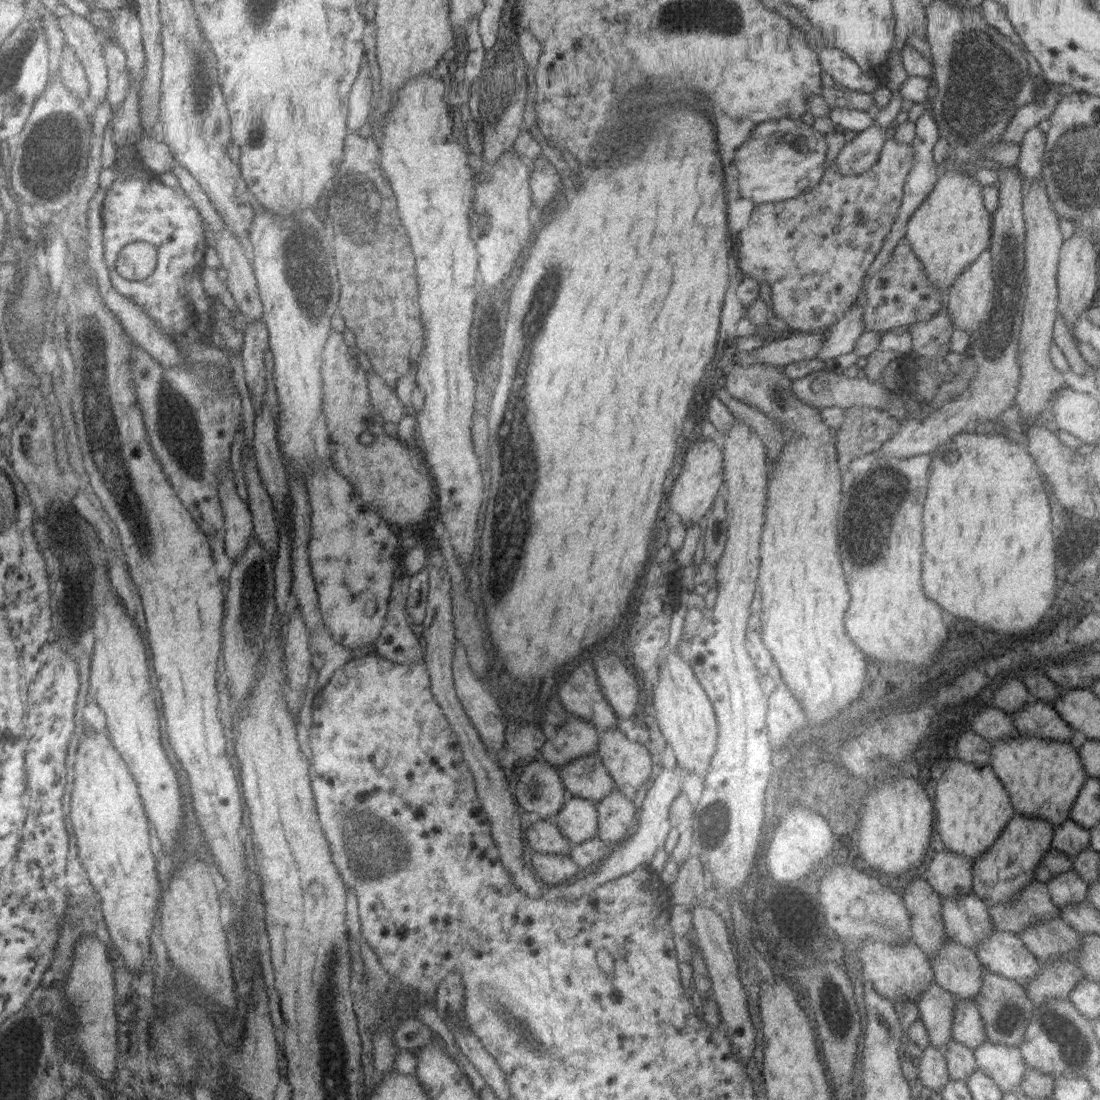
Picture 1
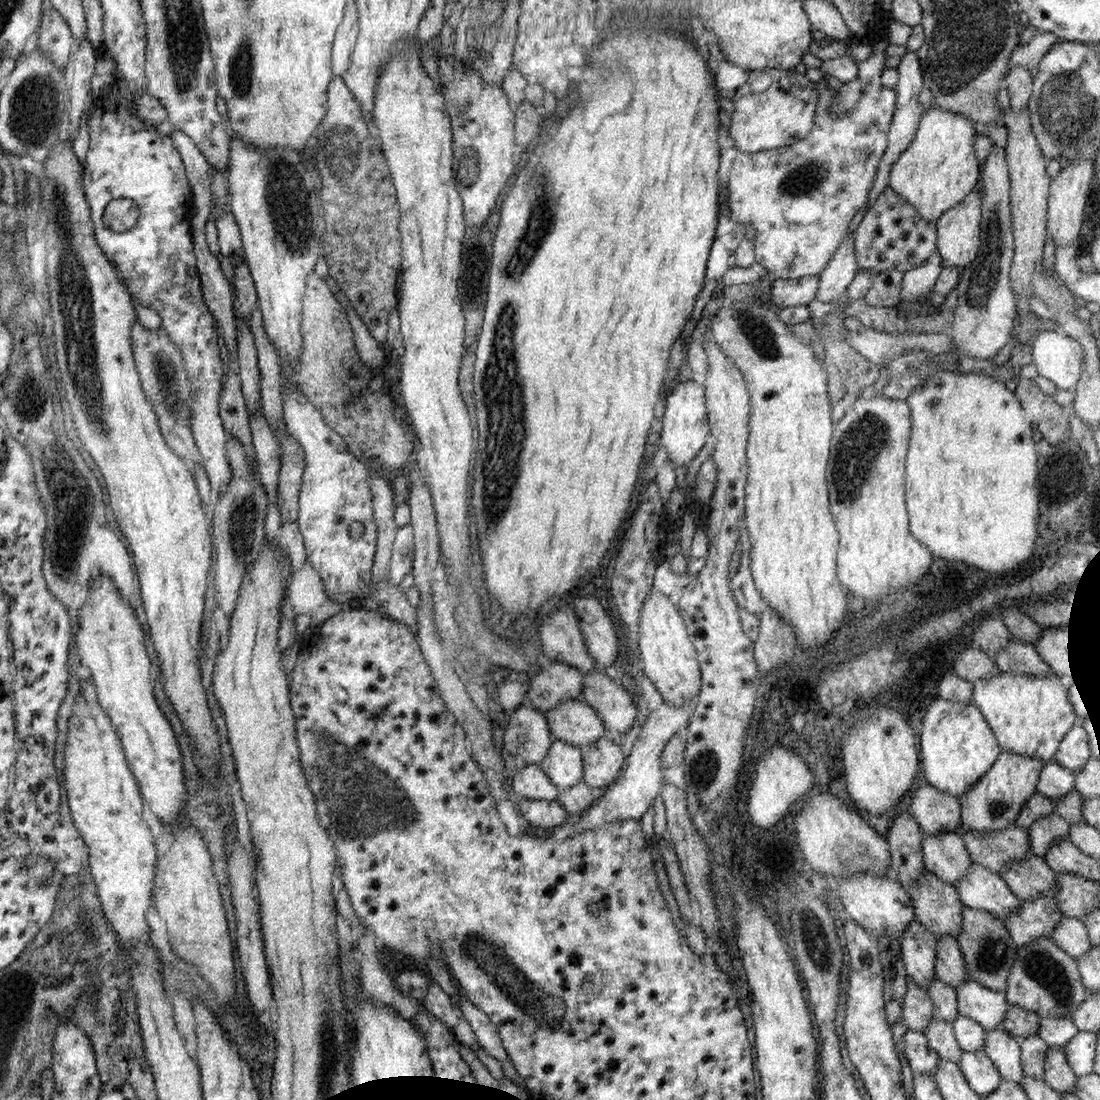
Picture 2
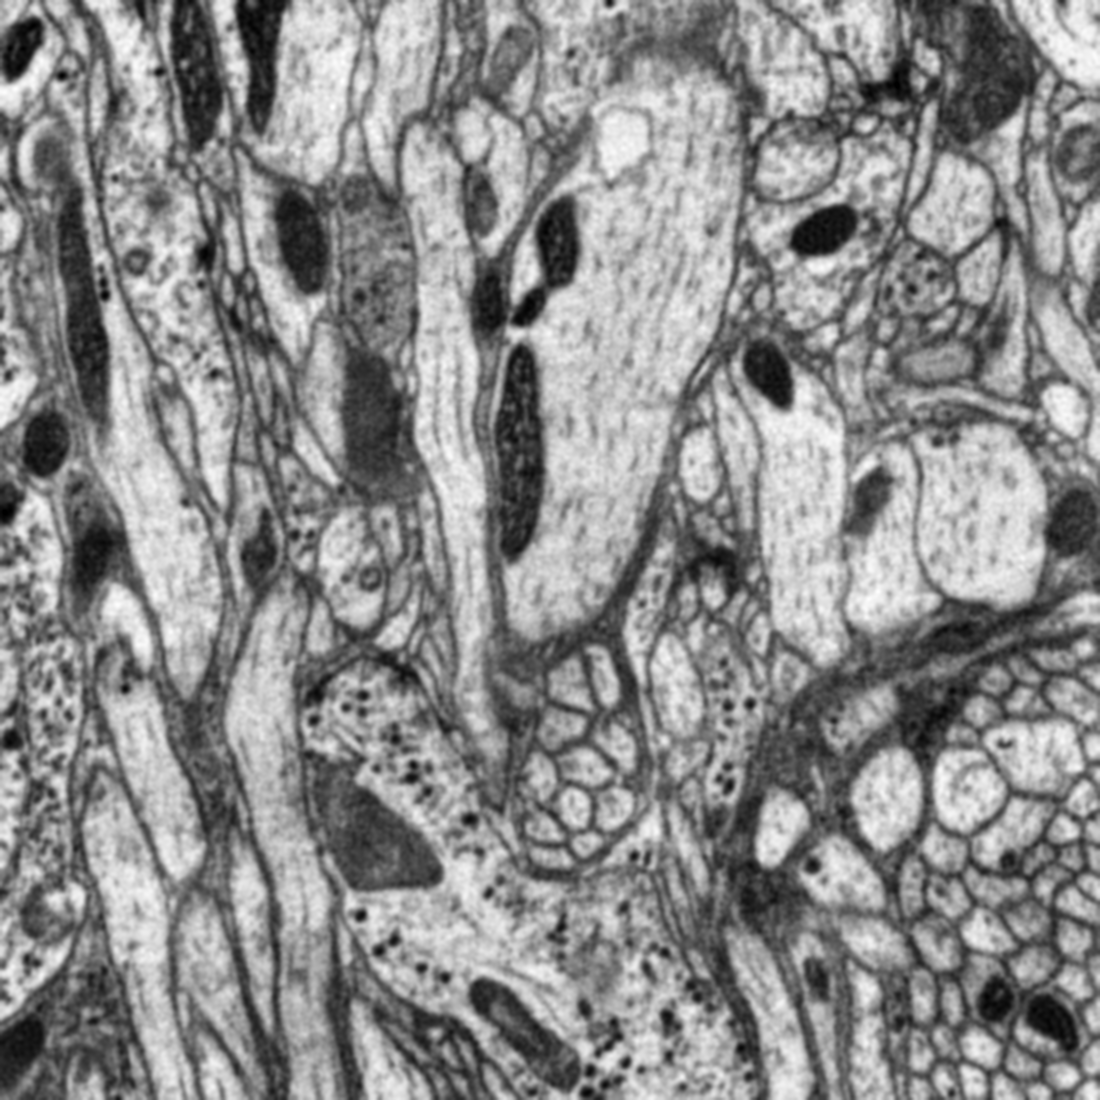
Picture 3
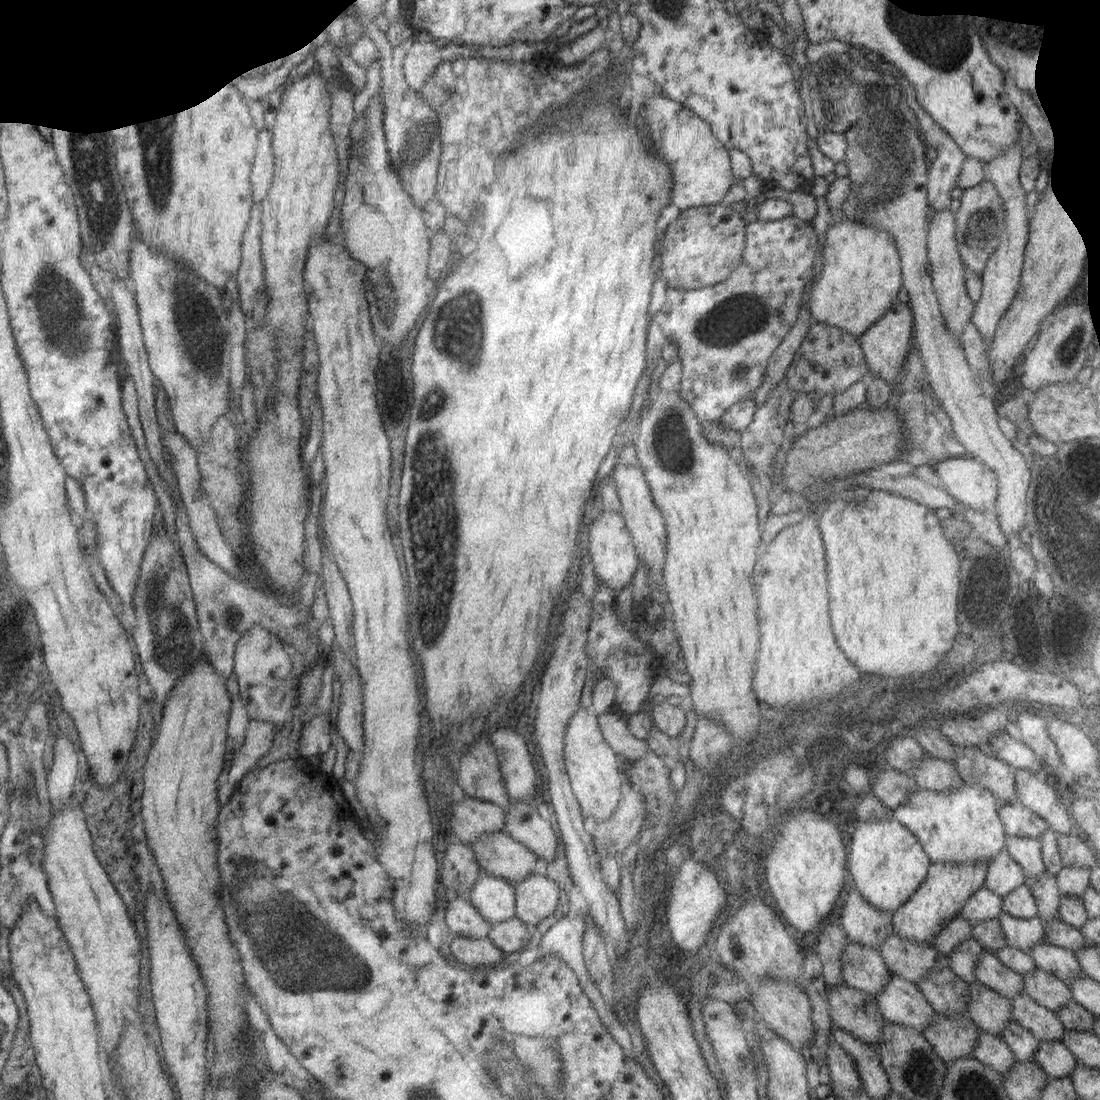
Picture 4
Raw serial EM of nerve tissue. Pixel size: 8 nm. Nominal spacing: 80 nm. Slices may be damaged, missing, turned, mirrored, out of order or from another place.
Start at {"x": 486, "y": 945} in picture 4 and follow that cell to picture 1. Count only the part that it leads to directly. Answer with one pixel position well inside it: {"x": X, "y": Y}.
{"x": 556, "y": 870}

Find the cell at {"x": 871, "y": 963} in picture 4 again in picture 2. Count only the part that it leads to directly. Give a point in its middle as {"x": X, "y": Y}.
{"x": 945, "y": 855}

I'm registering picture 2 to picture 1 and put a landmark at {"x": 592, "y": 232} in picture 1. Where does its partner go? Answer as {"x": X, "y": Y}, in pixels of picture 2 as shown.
{"x": 577, "y": 182}

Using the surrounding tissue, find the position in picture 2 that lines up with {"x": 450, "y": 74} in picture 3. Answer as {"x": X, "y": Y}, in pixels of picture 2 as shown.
{"x": 434, "y": 25}

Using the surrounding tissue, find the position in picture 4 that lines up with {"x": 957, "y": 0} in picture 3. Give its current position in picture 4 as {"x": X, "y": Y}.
{"x": 853, "y": 84}

